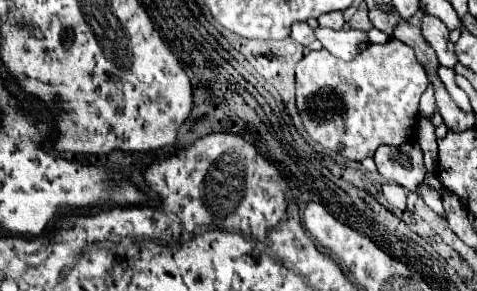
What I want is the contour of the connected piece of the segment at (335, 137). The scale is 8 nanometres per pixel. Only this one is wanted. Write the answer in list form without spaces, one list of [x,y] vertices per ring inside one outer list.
[[[389,39],[385,45],[369,45],[351,61],[337,59],[327,49],[311,51],[295,67],[295,99],[307,135],[321,147],[331,149],[351,161],[373,157],[381,145],[399,147],[413,139],[419,97],[427,89],[427,83],[427,73],[417,61],[415,51],[397,39]]]

